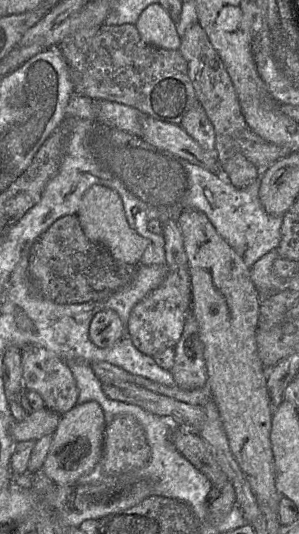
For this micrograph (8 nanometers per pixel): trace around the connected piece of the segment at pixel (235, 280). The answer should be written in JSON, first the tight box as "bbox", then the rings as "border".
{"bbox":[178,209,282,511],"border":[[[186,209],[178,223],[189,262],[192,309],[204,344],[209,394],[218,407],[232,455],[258,504],[278,511],[282,496],[275,485],[270,442],[272,407],[266,385],[268,370],[258,356],[256,341],[261,302],[250,278],[251,269],[203,212]]]}

